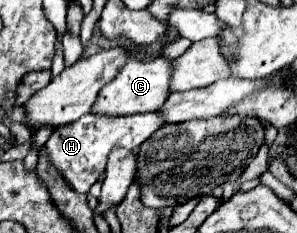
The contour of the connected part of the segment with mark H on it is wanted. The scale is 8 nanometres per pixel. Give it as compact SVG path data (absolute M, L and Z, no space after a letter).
M144 112L144 114L132 114L132 116L84 114L74 124L56 128L46 142L46 148L50 152L52 164L56 164L56 168L64 174L68 184L78 192L88 192L88 188L104 172L108 152L112 150L114 144L134 150L164 124L166 124L166 120L162 118L162 112Z

